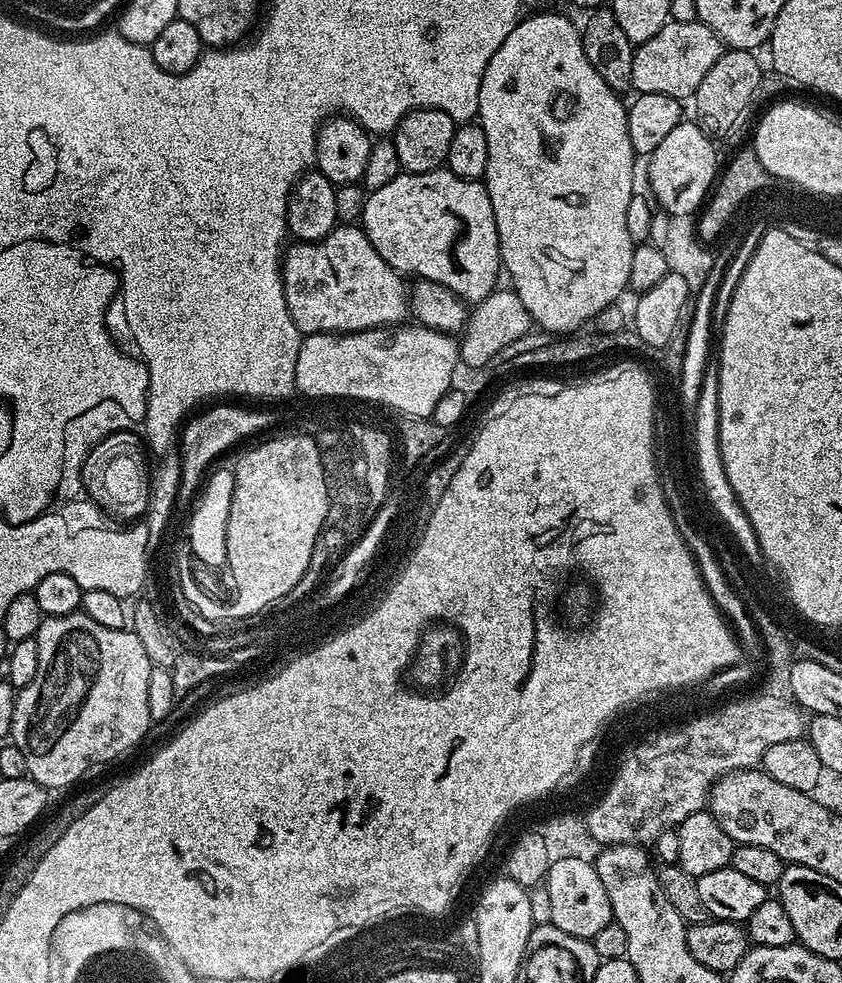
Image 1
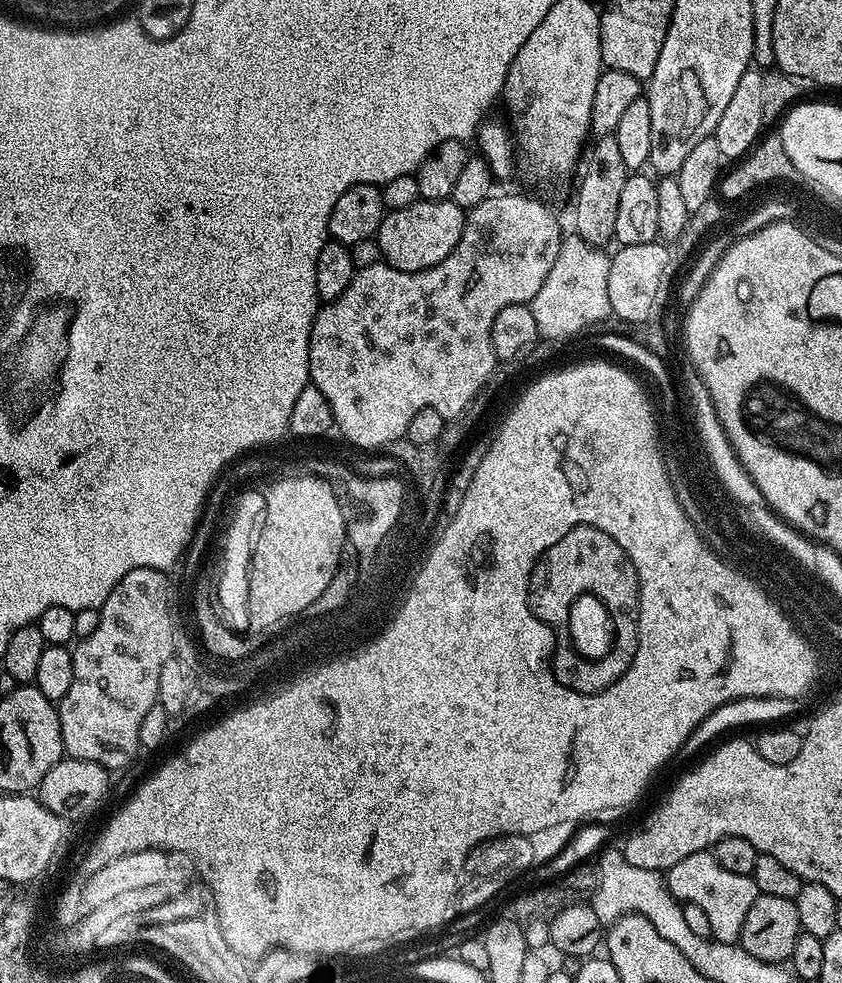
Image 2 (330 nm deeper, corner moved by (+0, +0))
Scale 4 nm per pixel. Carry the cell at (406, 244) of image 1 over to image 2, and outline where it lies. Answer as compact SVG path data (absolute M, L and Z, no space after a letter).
M451 198L447 200L420 199L414 206L406 206L406 210L388 212L380 224L380 231L374 237L380 244L383 263L403 272L421 272L427 268L433 268L435 264L445 260L458 246L458 238L462 238L465 215L465 209L459 208Z

